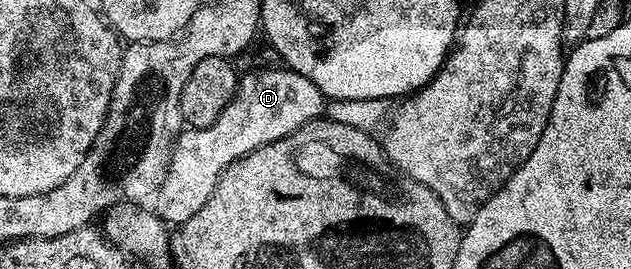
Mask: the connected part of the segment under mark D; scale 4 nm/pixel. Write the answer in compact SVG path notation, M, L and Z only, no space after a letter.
M278 68L279 70L251 70L239 79L239 87L235 90L233 100L209 124L209 128L200 130L184 129L175 140L174 150L168 160L167 175L161 183L159 191L153 198L153 209L164 223L182 224L188 222L193 215L201 212L201 204L213 196L213 188L217 180L223 175L223 169L233 164L238 158L243 158L249 152L261 148L265 144L273 144L273 140L281 140L286 134L291 134L297 128L301 128L307 122L316 121L324 113L325 99L317 84L305 76L301 76L296 70Z

